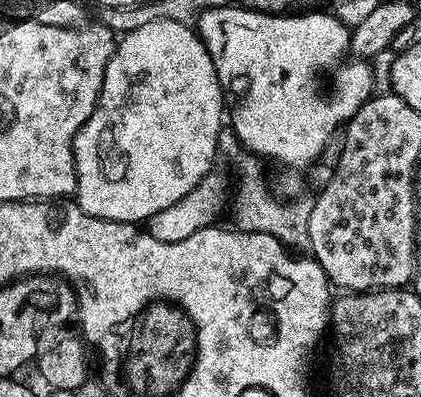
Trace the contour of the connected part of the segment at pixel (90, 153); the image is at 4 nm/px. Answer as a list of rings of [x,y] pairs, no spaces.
[[[170,20],[151,21],[148,25],[141,26],[140,29],[132,29],[131,32],[123,34],[117,40],[112,57],[104,71],[104,85],[100,89],[96,109],[92,109],[92,117],[88,117],[88,121],[84,121],[84,125],[74,138],[78,207],[84,209],[84,213],[88,213],[92,217],[138,225],[153,217],[154,214],[160,213],[161,210],[176,205],[180,201],[180,197],[192,193],[192,189],[196,189],[198,182],[210,174],[215,166],[214,159],[216,160],[218,155],[217,134],[220,133],[222,127],[221,115],[223,112],[224,96],[216,73],[216,65],[212,65],[212,57],[208,53],[208,49],[202,44],[202,38],[198,36],[197,30],[191,24]]]

